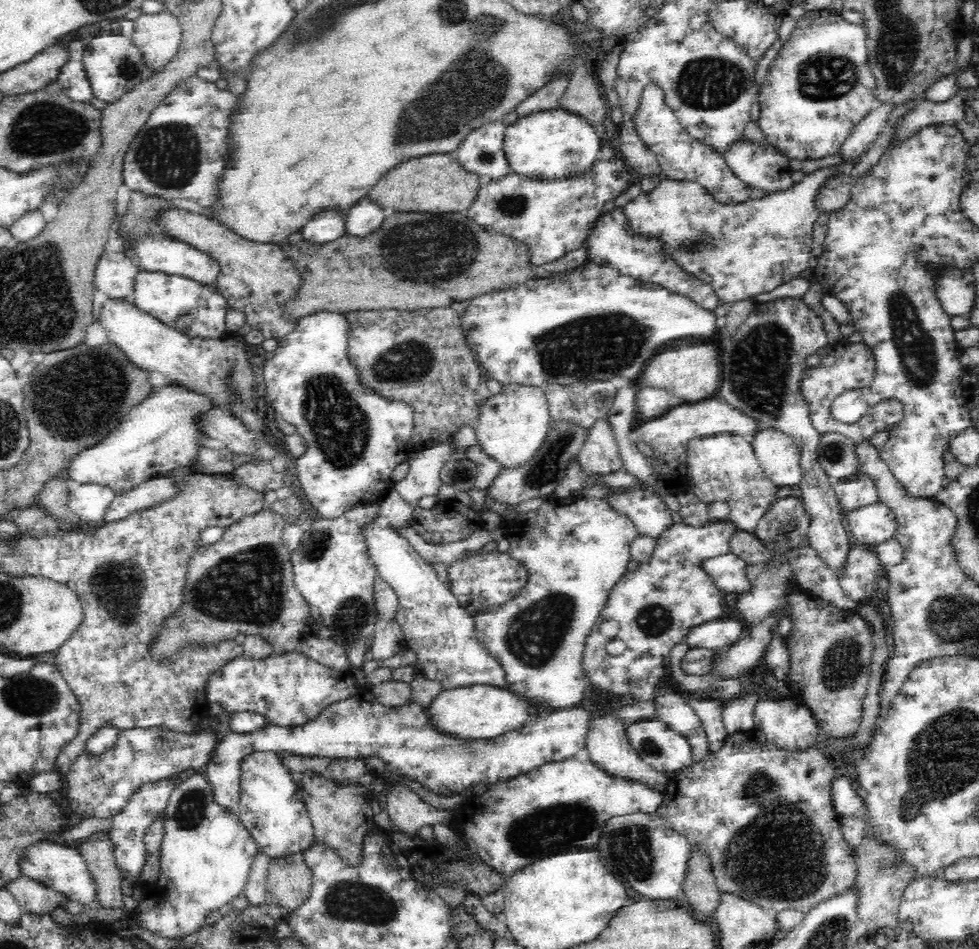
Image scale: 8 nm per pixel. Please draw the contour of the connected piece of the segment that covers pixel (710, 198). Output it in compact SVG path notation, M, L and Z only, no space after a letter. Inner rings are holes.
M850 164L826 167L806 173L802 180L790 188L765 193L762 198L744 202L721 202L702 183L688 179L664 179L650 192L630 199L622 211L626 217L626 233L630 237L646 238L659 244L661 254L674 261L678 269L708 283L718 298L725 303L739 301L755 294L771 291L778 284L797 278L808 267L812 256L812 226L818 211L815 198L821 182L834 171L850 174Z

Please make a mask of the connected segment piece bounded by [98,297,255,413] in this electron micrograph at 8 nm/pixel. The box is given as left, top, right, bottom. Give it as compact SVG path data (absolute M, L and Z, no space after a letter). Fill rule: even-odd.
M131 298L108 299L100 306L99 323L104 328L108 341L126 351L132 362L150 370L158 371L170 377L171 382L180 382L191 387L198 387L216 398L226 402L234 394L226 393L226 381L223 374L234 369L237 381L237 396L241 398L243 411L250 413L255 408L252 399L252 370L246 364L245 344L233 336L227 339L200 338L183 334L182 331L168 326L154 315L140 310Z

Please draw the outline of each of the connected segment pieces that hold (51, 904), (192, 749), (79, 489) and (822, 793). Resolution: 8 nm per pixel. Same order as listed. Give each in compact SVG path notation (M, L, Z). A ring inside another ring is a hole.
M22 876L11 879L6 887L14 895L22 913L50 915L56 908L64 908L72 901L64 891Z
M160 726L122 730L114 746L102 757L85 753L70 766L65 776L68 782L68 804L82 818L112 818L142 786L169 780L184 769L204 772L217 748L218 740L218 732L212 726L206 726L196 734Z
M68 480L69 509L82 521L99 524L116 494L115 490L102 485L78 485Z
M750 730L738 736L727 737L718 750L706 752L698 762L673 774L669 778L666 788L662 790L663 799L658 805L657 811L671 825L673 830L685 834L689 838L695 852L705 856L712 869L719 891L735 894L744 900L774 909L776 912L795 908L804 911L804 914L806 914L819 902L833 895L838 889L847 887L857 878L858 873L855 852L844 837L843 816L839 814L836 805L834 805L831 782L835 775L835 769L832 767L829 756L822 754L818 748L812 752L812 756L808 756L810 750L806 749L786 750L770 743L757 744L754 741L756 734L755 730Z

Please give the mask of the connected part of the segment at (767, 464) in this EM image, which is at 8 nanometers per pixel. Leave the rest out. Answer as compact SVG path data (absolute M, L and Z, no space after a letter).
M761 430L751 439L754 452L771 482L797 489L803 478L802 449L794 437L784 432Z

